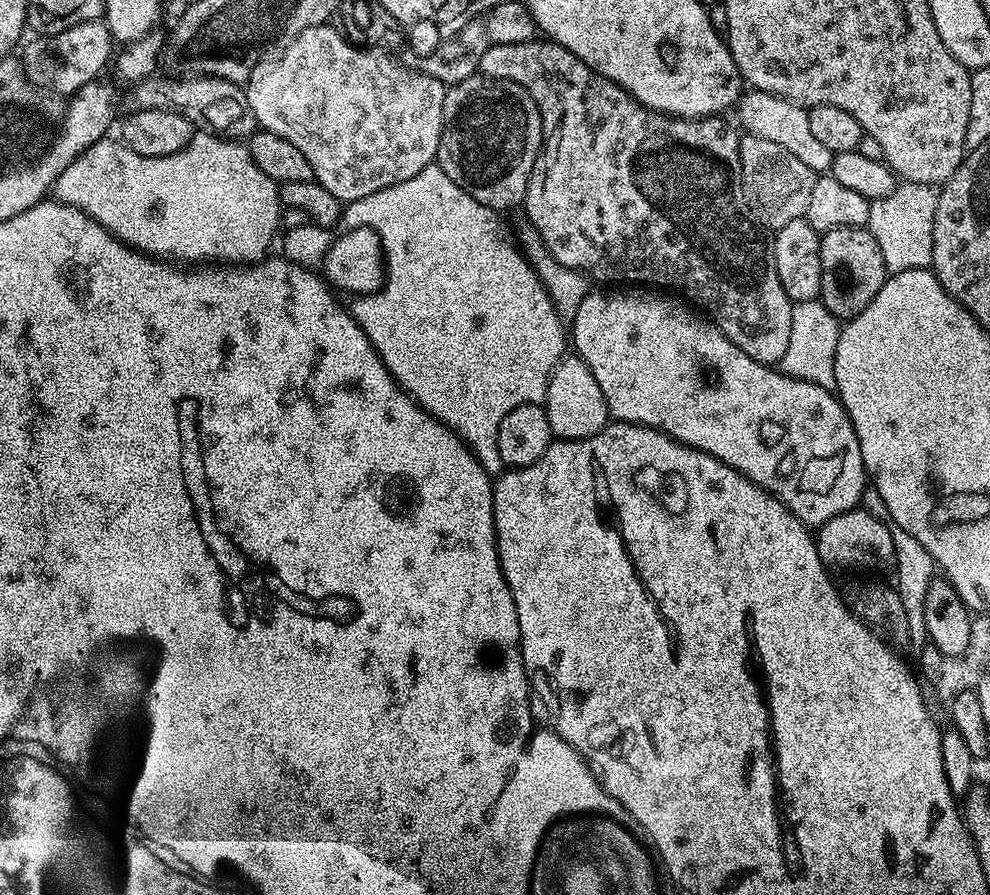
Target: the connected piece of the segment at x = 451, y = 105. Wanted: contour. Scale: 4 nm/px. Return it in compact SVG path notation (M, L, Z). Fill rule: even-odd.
M479 74L466 78L462 82L451 85L445 91L442 106L442 138L438 142L435 163L466 194L478 198L487 208L495 208L497 212L507 213L507 208L515 204L523 205L528 194L528 183L540 156L544 143L544 123L540 117L534 98L520 84L513 80L499 80L493 76Z

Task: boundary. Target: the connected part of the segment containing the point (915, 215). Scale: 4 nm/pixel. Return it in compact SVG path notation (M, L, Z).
M904 182L897 185L888 196L871 203L866 227L878 242L884 264L891 273L928 268L931 265L937 195L937 191L931 185Z

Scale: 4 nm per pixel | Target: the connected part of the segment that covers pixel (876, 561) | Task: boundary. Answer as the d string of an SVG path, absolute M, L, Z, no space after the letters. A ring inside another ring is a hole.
M857 506L819 525L814 539L824 565L832 570L857 568L860 572L880 572L883 568L891 569L896 559L892 528L884 525L880 519L879 515Z

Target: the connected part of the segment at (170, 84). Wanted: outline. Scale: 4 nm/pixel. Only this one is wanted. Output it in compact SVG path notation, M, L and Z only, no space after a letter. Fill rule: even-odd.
M188 74L183 78L153 75L140 83L133 83L132 108L137 112L173 112L185 116L188 123L197 129L223 134L227 139L237 142L257 131L258 125L254 114L250 110L248 93L243 87L221 76L207 74ZM180 79L180 80L175 80Z

